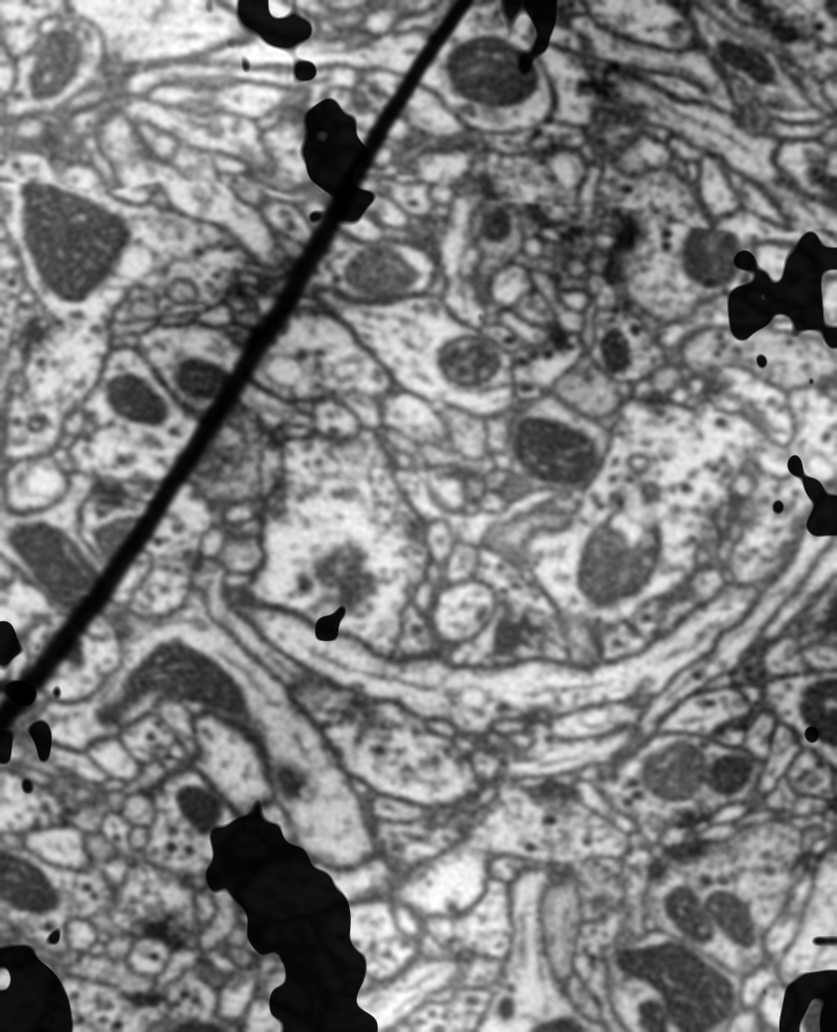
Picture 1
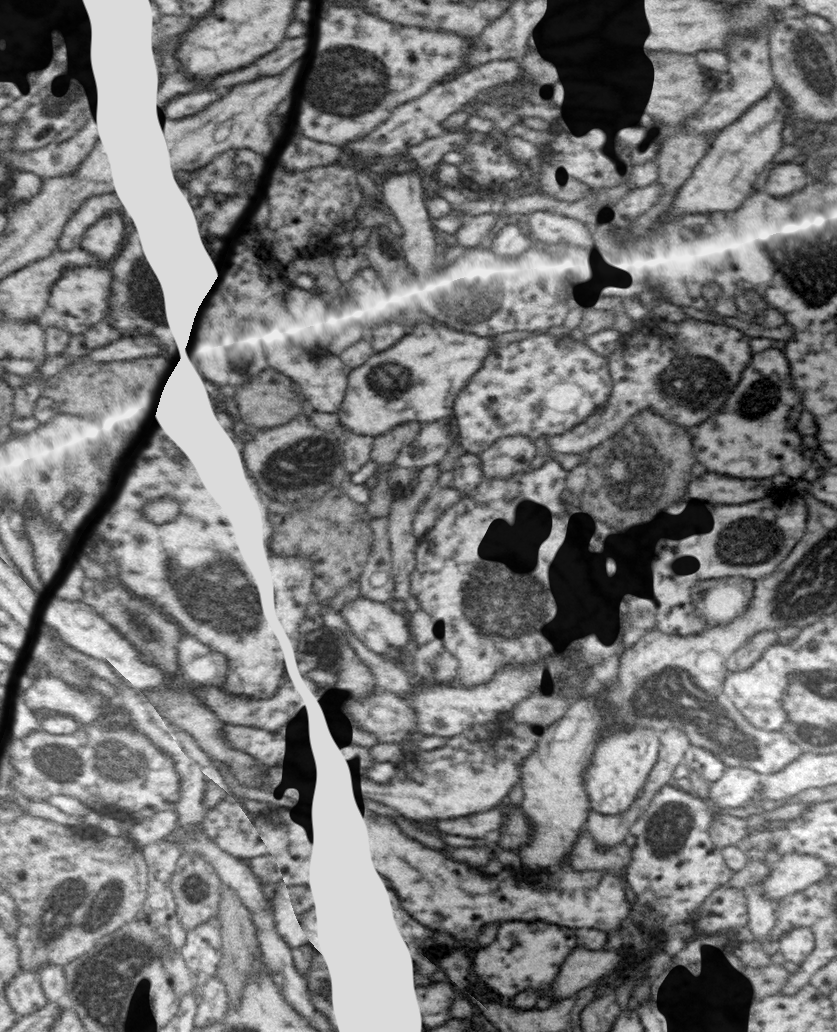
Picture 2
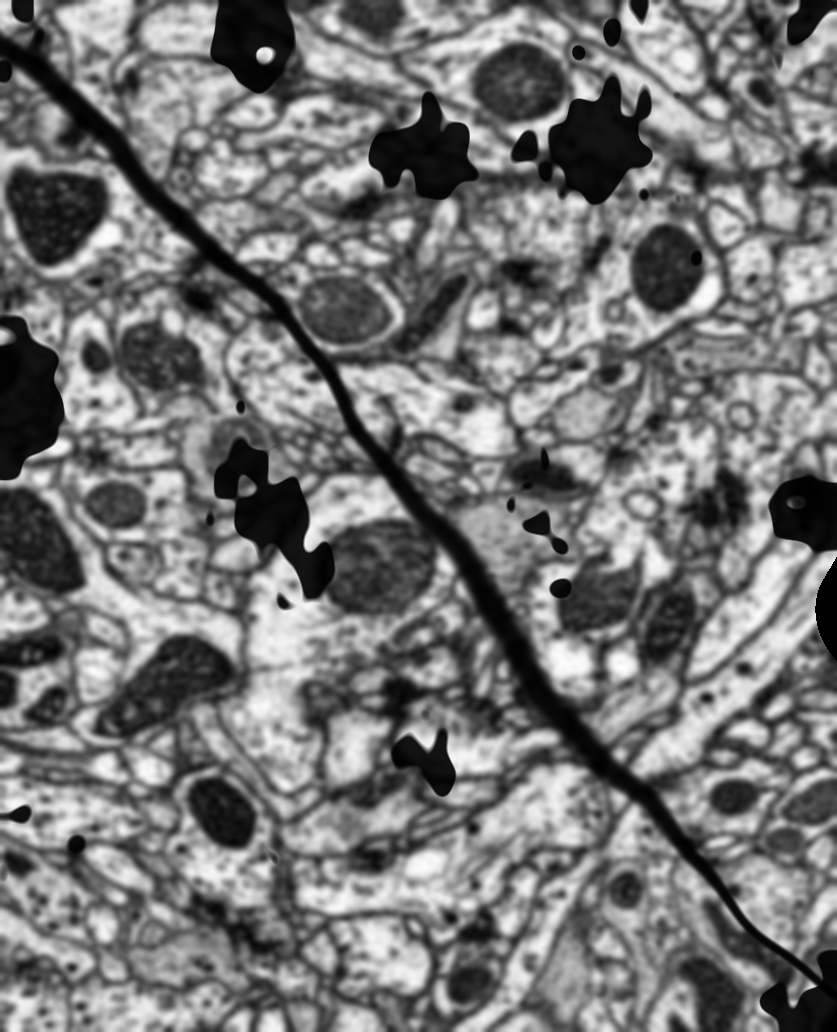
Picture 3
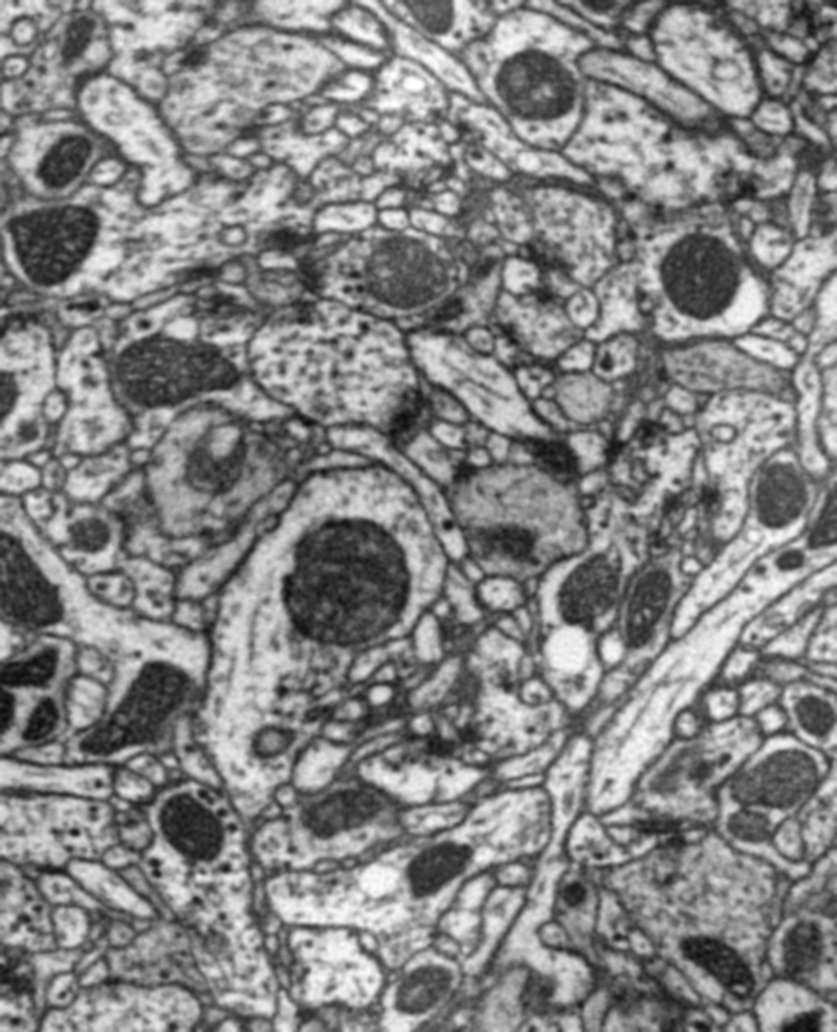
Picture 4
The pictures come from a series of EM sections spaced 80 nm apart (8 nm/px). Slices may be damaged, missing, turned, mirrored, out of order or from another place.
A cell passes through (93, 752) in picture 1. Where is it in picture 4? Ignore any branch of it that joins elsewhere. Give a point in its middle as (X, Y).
(131, 786)

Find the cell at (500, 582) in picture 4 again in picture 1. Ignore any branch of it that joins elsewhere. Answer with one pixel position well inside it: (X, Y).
(462, 611)

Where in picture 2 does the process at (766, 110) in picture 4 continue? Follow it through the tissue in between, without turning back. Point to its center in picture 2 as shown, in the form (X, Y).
(183, 106)

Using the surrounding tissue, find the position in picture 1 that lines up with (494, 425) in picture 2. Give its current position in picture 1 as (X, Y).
(352, 402)

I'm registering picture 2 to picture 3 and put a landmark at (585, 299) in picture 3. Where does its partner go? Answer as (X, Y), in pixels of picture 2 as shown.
(263, 277)

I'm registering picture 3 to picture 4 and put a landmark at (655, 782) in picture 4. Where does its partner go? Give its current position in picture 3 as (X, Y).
(678, 809)

